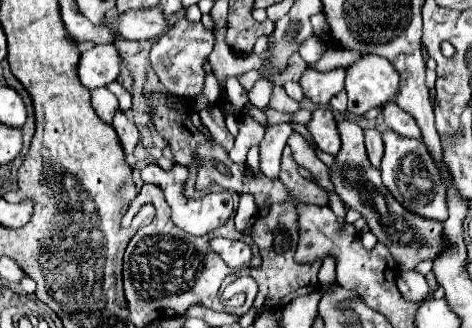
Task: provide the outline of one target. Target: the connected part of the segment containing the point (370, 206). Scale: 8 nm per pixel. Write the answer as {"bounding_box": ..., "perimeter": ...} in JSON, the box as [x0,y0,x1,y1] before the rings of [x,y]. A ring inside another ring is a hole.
{"bounding_box":[331,120,443,270],"perimeter":[[[339,120],[339,130],[341,130],[341,140],[343,146],[337,154],[335,168],[331,172],[331,180],[335,184],[335,190],[339,198],[357,210],[363,218],[367,218],[371,232],[389,246],[393,258],[397,260],[401,270],[415,268],[421,260],[433,260],[435,254],[441,252],[443,242],[441,242],[441,222],[429,222],[425,218],[417,218],[409,214],[385,188],[381,182],[381,174],[377,168],[371,166],[367,154],[365,154],[365,144],[363,144],[363,130],[357,122],[353,120]]]}

